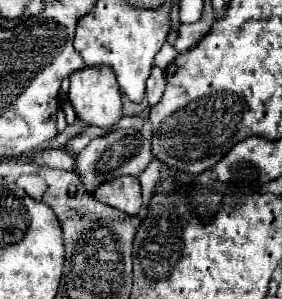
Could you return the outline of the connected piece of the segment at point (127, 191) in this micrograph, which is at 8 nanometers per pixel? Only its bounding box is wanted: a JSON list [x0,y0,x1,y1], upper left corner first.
[93,176,141,216]

